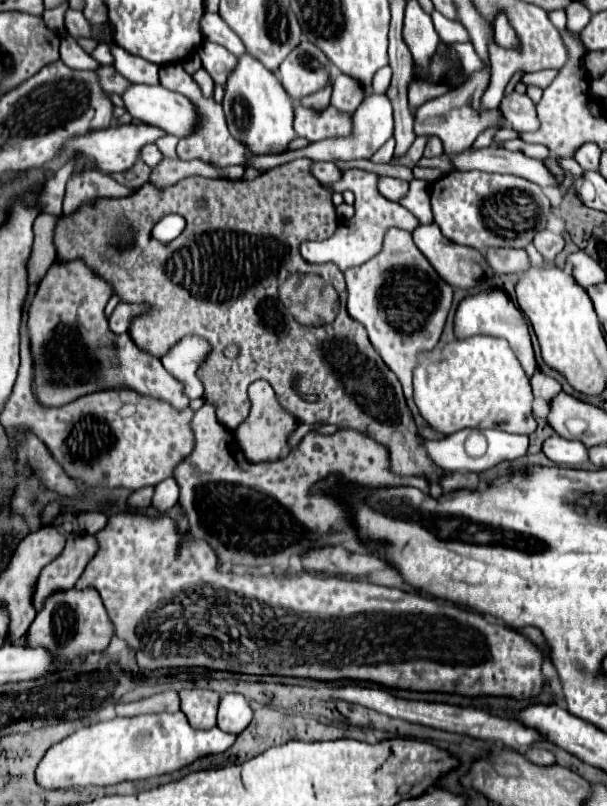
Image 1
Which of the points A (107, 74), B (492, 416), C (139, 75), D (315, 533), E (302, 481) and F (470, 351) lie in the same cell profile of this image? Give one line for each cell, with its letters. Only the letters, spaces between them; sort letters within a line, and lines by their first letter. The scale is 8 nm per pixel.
A
B F
C
D E

